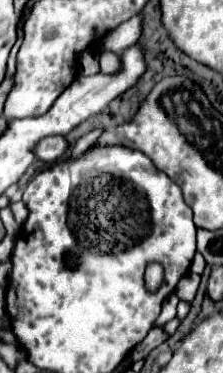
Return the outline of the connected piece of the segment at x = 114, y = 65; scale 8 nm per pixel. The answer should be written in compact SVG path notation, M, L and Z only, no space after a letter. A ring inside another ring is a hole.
M103 51L99 55L99 63L101 63L101 73L115 73L115 71L119 71L119 55L115 55L111 51Z

